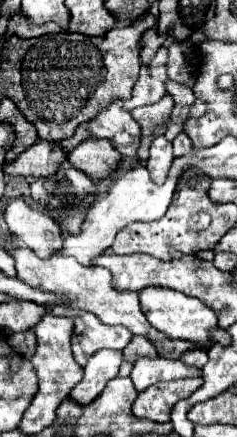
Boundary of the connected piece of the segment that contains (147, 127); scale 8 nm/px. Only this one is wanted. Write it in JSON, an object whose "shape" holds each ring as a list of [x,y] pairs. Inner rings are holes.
{"shape":[[[164,95],[158,103],[146,105],[146,107],[138,107],[138,109],[132,111],[132,117],[142,127],[142,141],[140,141],[140,149],[138,149],[138,157],[140,157],[142,165],[148,159],[150,143],[158,135],[164,135],[164,131],[166,131],[166,119],[170,117],[172,107],[174,107],[174,101],[170,99],[170,95]]]}

